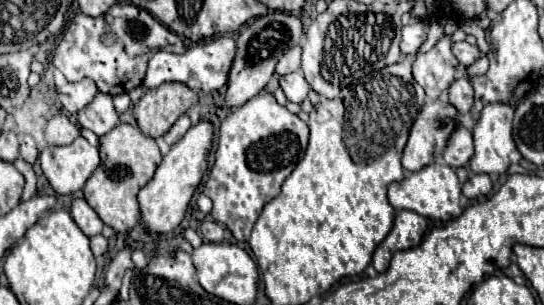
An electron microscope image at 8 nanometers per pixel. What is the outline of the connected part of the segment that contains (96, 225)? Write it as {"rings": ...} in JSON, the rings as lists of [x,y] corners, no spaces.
{"rings":[[[75,198],[73,200],[73,204],[71,204],[71,216],[73,216],[75,224],[81,228],[81,232],[85,236],[91,238],[95,234],[101,234],[103,222],[97,216],[97,212],[85,202],[85,198]]]}

